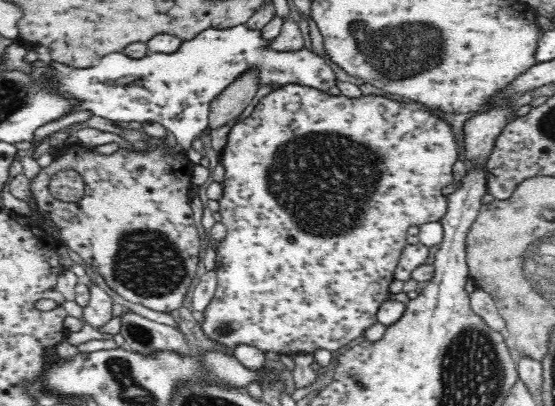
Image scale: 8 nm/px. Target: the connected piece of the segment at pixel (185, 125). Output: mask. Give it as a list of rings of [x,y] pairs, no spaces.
[[[238,25],[232,28],[215,29],[207,28],[200,32],[192,40],[183,41],[177,52],[149,53],[142,59],[126,57],[123,52],[112,52],[100,59],[96,65],[90,68],[74,68],[54,62],[55,84],[57,90],[66,98],[77,98],[79,105],[75,110],[90,110],[96,116],[108,118],[112,122],[158,122],[172,132],[176,137],[175,150],[186,151],[192,146],[192,142],[209,130],[209,106],[210,102],[224,90],[228,84],[234,82],[236,76],[242,72],[257,66],[261,84],[273,84],[275,87],[284,84],[298,83],[302,86],[310,86],[321,91],[336,86],[336,76],[326,62],[314,52],[308,52],[302,48],[300,52],[274,52],[266,50],[270,42],[265,42],[260,37],[258,29],[249,29],[246,25]]]

